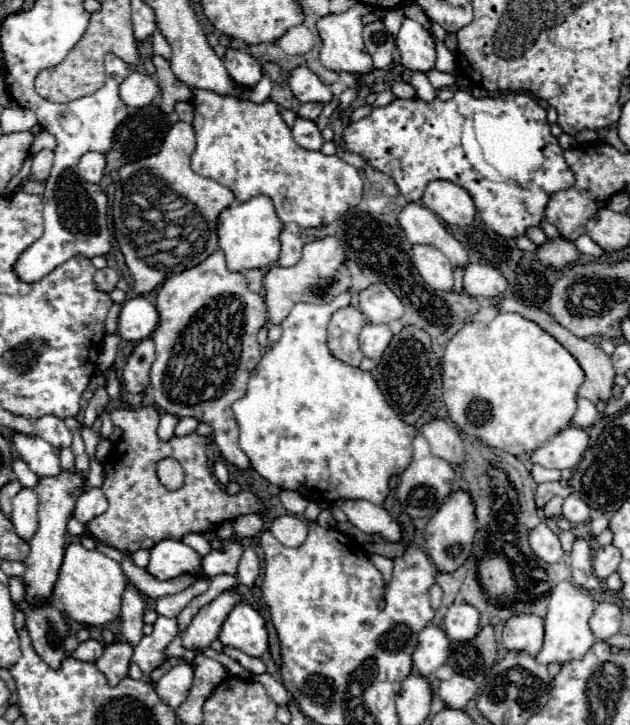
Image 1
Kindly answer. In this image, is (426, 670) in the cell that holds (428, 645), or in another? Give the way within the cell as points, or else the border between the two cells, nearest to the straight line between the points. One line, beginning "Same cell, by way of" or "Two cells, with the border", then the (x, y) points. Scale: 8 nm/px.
Same cell, by way of (422, 658)

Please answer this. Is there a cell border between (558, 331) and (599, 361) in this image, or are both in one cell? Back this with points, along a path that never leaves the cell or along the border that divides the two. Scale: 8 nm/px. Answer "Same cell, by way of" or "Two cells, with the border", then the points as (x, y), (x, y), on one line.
Same cell, by way of (579, 348)

